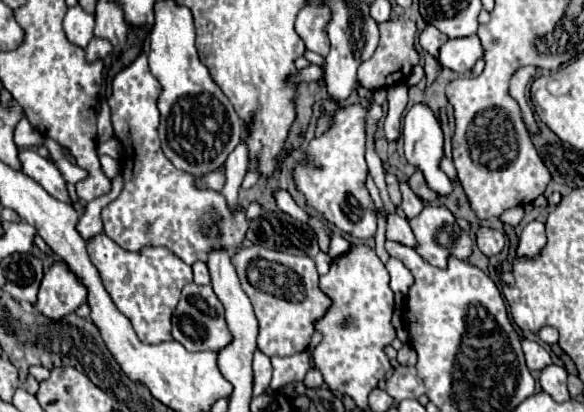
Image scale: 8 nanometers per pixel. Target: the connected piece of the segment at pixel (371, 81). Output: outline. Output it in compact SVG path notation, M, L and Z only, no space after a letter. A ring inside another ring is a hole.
M391 18L385 24L379 24L379 32L381 32L381 38L379 38L377 50L357 70L357 80L369 90L391 88L401 82L407 82L413 66L419 64L419 52L415 48L415 40L417 40L415 22L403 20L403 18Z

